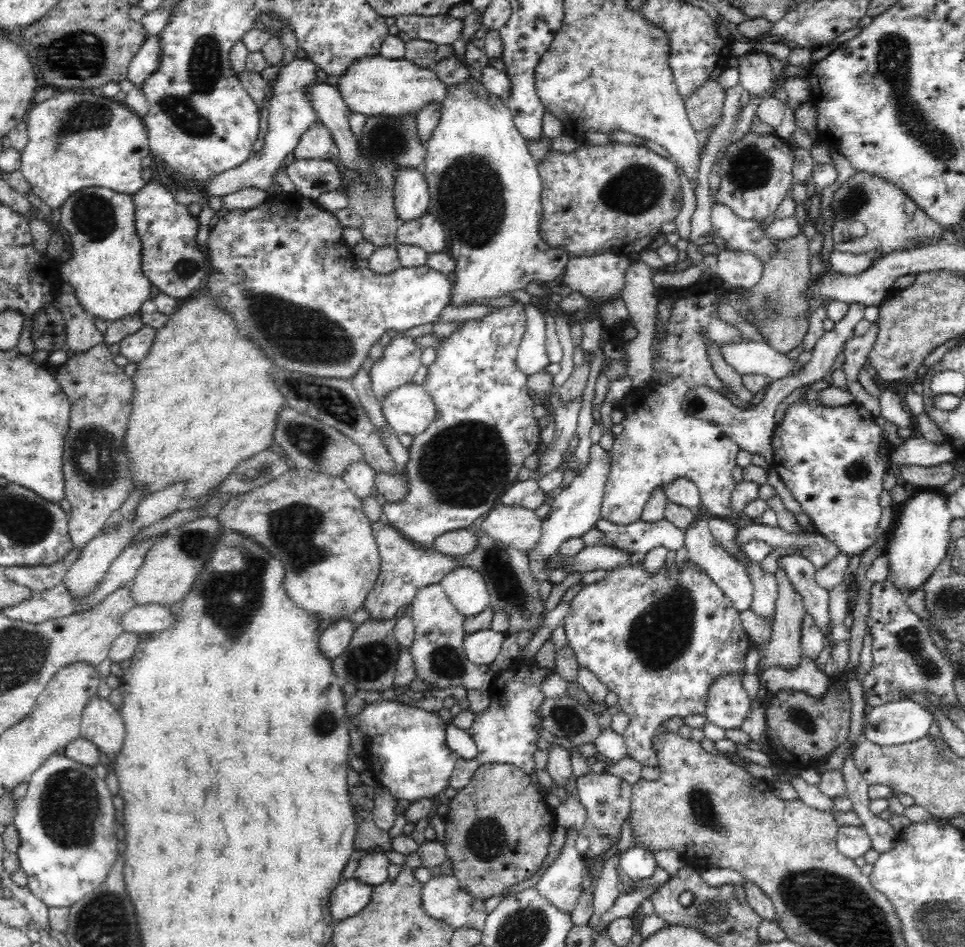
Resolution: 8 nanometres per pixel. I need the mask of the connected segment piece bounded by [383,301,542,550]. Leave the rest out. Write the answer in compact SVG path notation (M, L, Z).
M520 301L513 306L500 308L500 312L496 312L496 314L492 314L492 316L484 318L484 320L478 320L478 322L469 320L468 324L466 324L460 332L455 332L454 336L450 336L450 338L446 340L446 344L443 344L437 350L438 360L435 360L428 366L428 373L422 385L434 401L437 410L436 419L422 434L413 437L413 442L408 448L409 460L405 467L408 494L405 495L405 498L402 499L401 502L390 502L383 505L384 521L387 522L395 532L401 534L402 538L409 540L416 548L432 550L433 542L436 537L449 530L466 528L466 526L476 522L476 518L480 518L482 514L486 514L486 512L492 510L492 508L498 504L504 491L518 481L518 470L522 468L524 460L526 460L528 456L538 453L538 448L541 444L540 431L542 429L542 422L536 420L533 416L532 407L535 405L534 395L530 392L528 387L526 387L526 375L520 372L517 365L517 350L526 332L526 326L527 318L525 309Z

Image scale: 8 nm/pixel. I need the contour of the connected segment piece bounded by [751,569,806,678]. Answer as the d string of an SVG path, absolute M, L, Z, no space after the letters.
M777 569L775 572L777 580L778 596L776 599L775 618L773 620L772 632L768 637L766 644L751 644L751 650L760 655L758 668L755 672L760 678L763 672L770 669L798 670L803 664L803 655L801 650L802 626L805 619L805 604L801 596L794 590L792 584L786 578L783 570Z

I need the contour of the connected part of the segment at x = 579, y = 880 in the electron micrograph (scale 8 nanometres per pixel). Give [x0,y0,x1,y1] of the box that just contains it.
[535,833,583,916]

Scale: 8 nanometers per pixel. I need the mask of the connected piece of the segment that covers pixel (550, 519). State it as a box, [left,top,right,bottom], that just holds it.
[525,442,609,585]

